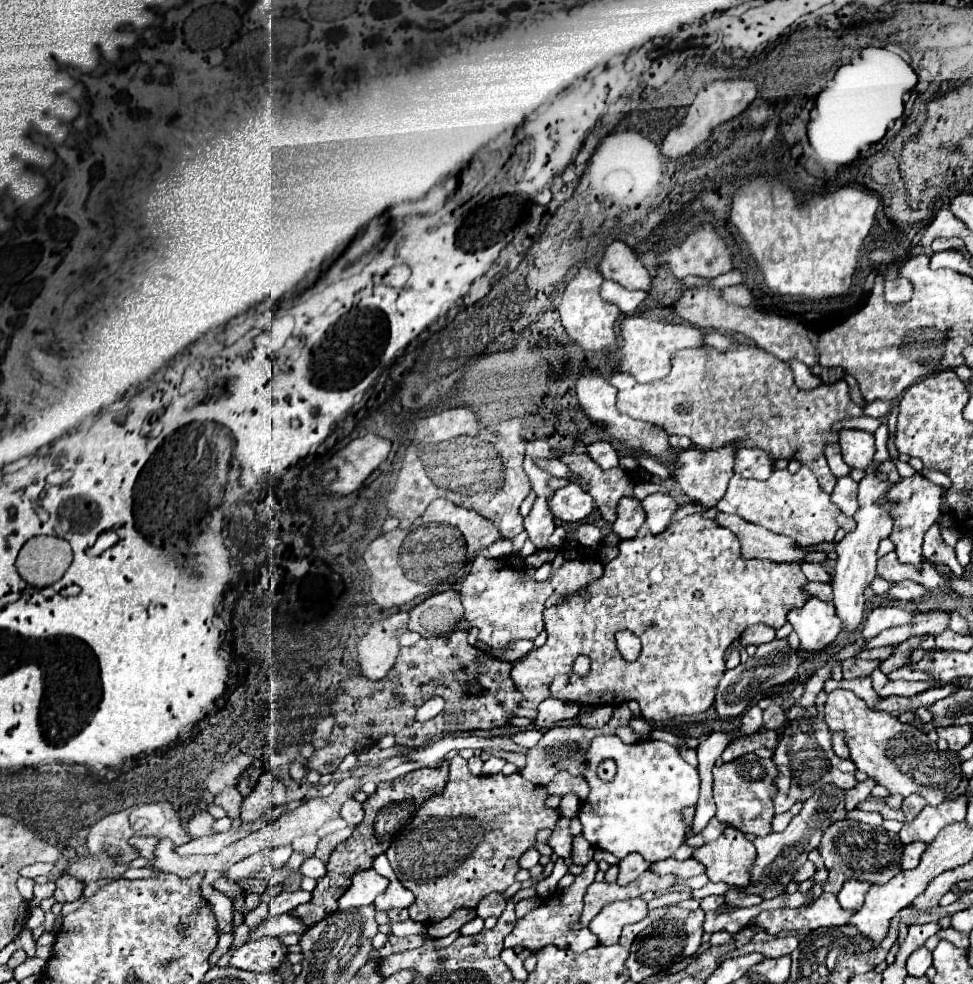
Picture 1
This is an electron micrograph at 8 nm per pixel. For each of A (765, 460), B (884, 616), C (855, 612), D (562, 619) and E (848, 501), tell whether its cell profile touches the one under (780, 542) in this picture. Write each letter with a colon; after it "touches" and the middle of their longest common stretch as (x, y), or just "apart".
A: apart
B: apart
C: touches (800, 548)
D: touches (740, 547)
E: apart

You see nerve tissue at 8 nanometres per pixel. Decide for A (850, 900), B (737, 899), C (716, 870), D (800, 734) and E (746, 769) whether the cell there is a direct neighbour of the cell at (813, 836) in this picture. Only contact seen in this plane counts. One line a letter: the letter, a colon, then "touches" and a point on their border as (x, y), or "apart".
A: apart
B: touches (751, 893)
C: touches (752, 865)
D: touches (823, 786)
E: touches (763, 836)

